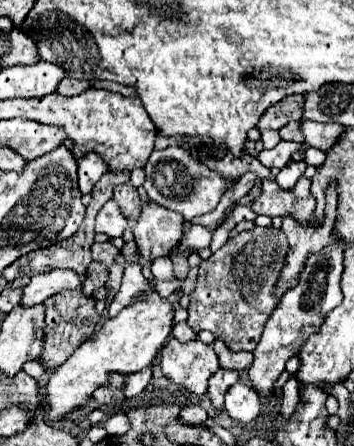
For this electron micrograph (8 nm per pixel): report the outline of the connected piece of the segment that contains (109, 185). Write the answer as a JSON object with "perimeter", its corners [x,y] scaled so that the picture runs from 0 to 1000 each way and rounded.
{"perimeter":[[[299,386],[299,395],[288,395],[288,404],[277,404],[277,413],[266,413],[260,444],[288,444],[288,462],[294,462],[294,453],[305,453],[316,444],[322,417],[350,413],[362,404],[367,404],[367,386]]]}

